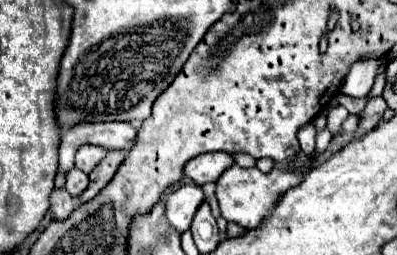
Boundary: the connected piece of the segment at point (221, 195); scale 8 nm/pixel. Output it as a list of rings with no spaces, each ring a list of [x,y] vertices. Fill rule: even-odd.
[[[229,167],[219,179],[217,179],[217,191],[215,197],[221,207],[221,215],[227,221],[239,223],[245,229],[253,229],[261,219],[265,219],[265,213],[271,211],[271,205],[277,203],[277,199],[293,185],[301,183],[303,171],[285,171],[285,169],[271,169],[269,173],[261,173],[257,167],[253,169],[243,169],[243,167]]]

